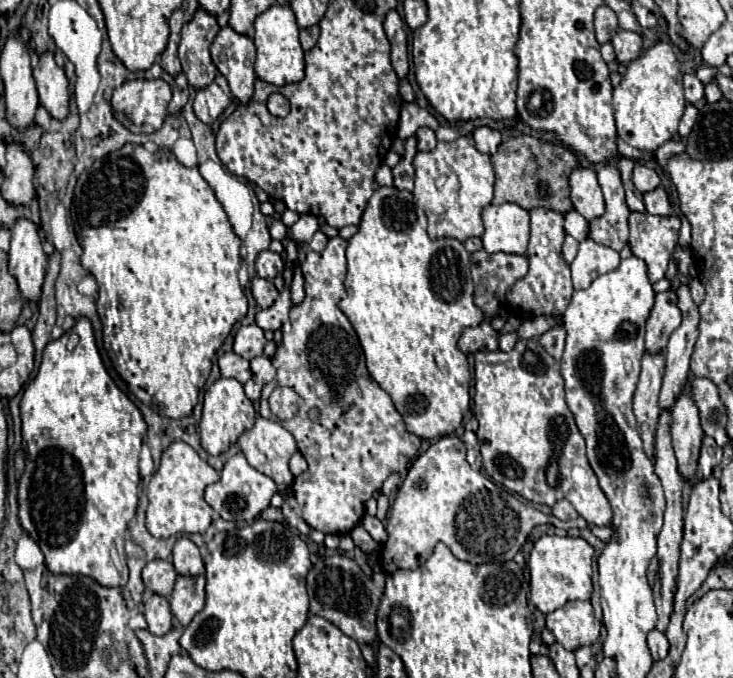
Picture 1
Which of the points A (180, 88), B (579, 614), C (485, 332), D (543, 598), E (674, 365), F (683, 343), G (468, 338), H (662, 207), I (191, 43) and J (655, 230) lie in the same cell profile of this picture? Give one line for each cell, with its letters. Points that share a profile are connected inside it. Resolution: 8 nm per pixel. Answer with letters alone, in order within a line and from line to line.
A
B
C G
D
E F
H
I
J

